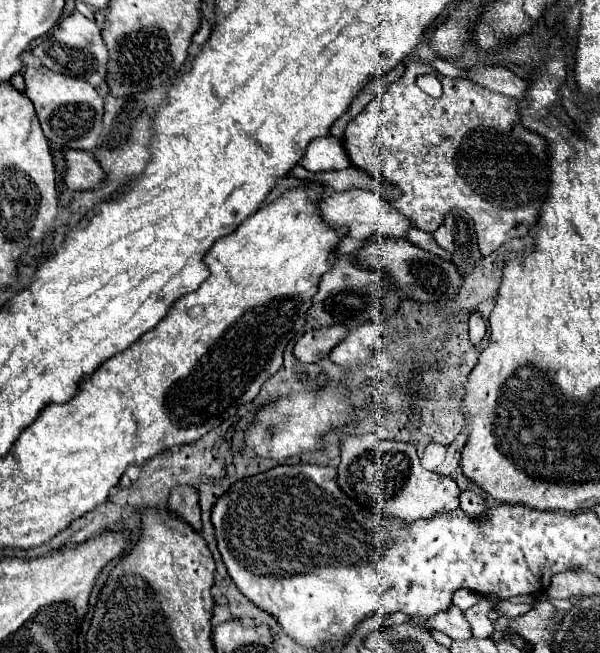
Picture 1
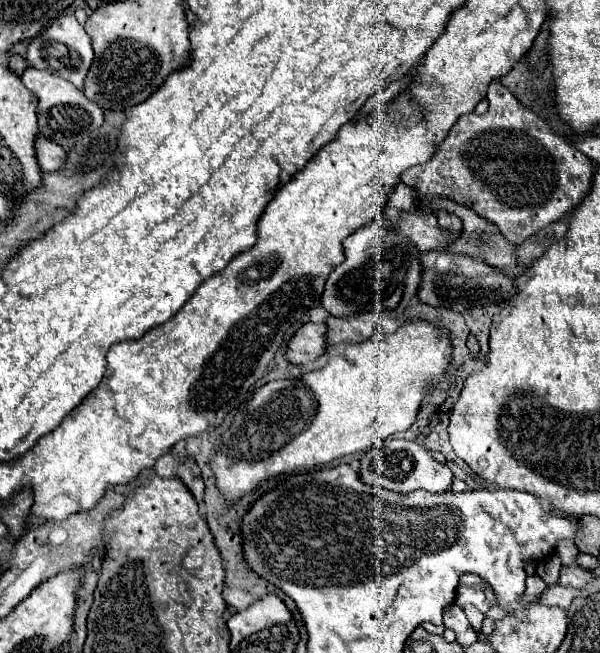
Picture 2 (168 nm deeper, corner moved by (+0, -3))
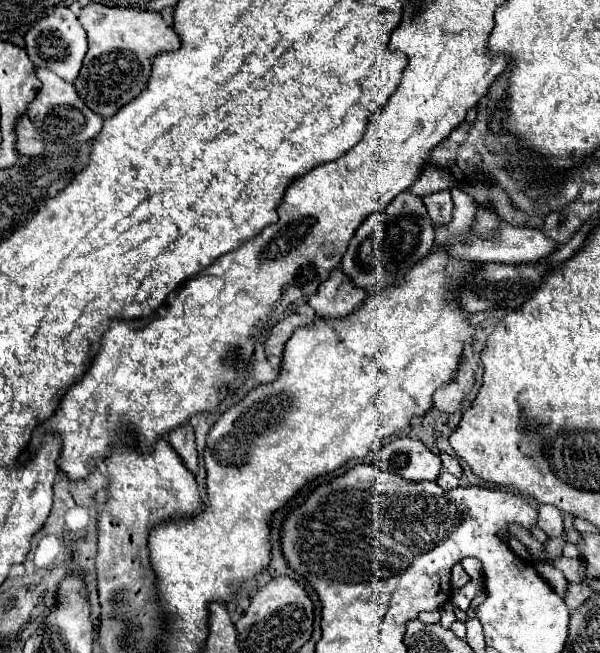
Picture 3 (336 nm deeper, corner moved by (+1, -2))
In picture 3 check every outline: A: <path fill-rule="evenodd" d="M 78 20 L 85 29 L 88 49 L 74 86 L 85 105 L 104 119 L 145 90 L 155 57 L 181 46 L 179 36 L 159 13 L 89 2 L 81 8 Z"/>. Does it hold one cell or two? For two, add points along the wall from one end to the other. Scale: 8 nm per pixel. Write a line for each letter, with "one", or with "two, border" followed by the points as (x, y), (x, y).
A: one

